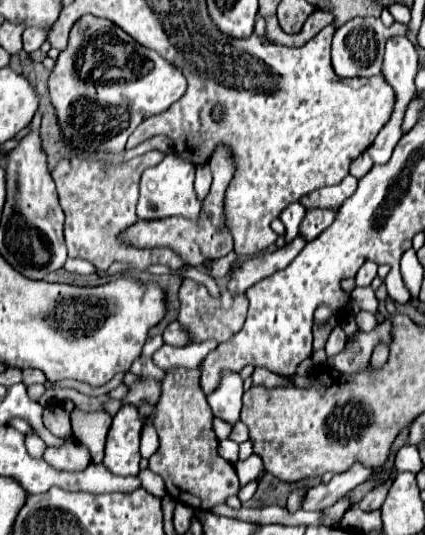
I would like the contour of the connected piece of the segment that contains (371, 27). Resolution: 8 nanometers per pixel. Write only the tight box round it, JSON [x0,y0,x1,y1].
[333,18,403,78]

